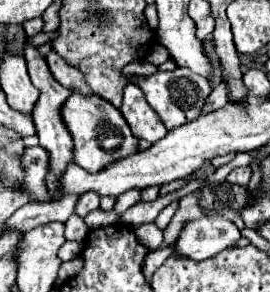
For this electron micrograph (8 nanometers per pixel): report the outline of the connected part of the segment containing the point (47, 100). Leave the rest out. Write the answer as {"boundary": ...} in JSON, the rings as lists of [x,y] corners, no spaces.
{"boundary":[[[25,46],[25,58],[27,58],[31,82],[39,90],[39,98],[37,98],[31,114],[33,114],[33,122],[35,122],[35,128],[37,128],[39,146],[43,146],[51,152],[51,184],[55,184],[55,180],[59,180],[59,172],[63,172],[67,162],[73,160],[73,156],[71,156],[71,136],[67,136],[67,130],[63,130],[63,120],[59,120],[59,108],[63,106],[63,100],[67,100],[69,90],[53,78],[53,74],[47,68],[45,58],[37,52],[37,48]]]}

